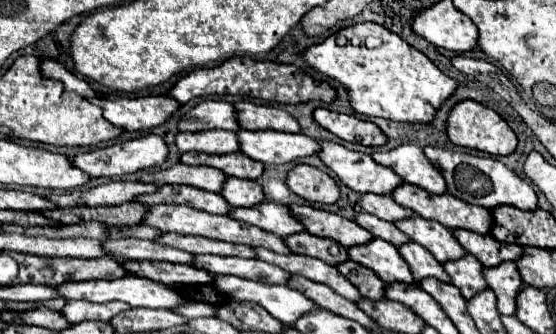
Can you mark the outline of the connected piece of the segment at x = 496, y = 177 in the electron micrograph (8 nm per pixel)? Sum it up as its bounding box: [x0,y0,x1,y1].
[424,146,538,210]

